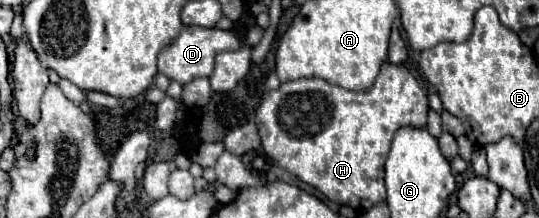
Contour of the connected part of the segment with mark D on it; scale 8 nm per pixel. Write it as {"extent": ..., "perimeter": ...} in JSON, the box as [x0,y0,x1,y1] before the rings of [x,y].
{"extent":[159,26,241,84],"perimeter":[[[183,26],[179,36],[171,40],[161,52],[159,52],[159,72],[165,74],[169,80],[175,80],[179,84],[187,84],[197,76],[211,76],[213,72],[213,60],[215,54],[225,50],[237,50],[241,46],[239,38],[233,32],[215,30],[215,28],[201,28],[201,26]]]}

